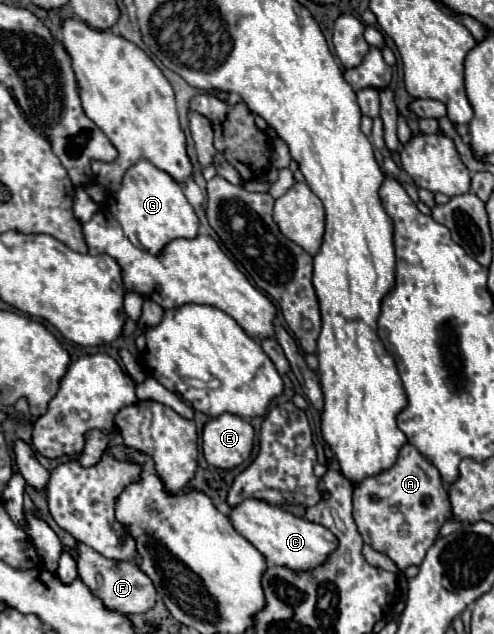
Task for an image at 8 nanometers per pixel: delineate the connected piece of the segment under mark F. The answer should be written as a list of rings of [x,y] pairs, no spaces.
[[[78,543],[78,575],[92,589],[92,593],[104,601],[108,609],[114,609],[118,613],[146,613],[156,603],[156,589],[150,577],[136,563],[108,559],[84,543]]]

